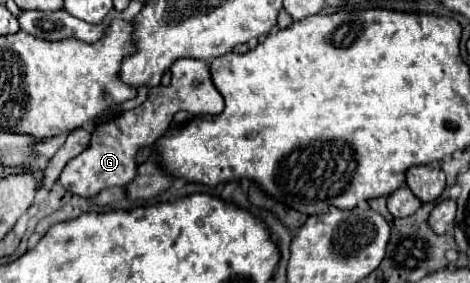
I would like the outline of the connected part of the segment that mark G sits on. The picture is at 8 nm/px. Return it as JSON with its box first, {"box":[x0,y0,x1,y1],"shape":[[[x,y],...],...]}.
{"box":[59,60,223,198],"shape":[[[175,60],[171,74],[173,78],[169,86],[159,84],[149,88],[149,98],[141,106],[123,112],[115,120],[93,130],[91,144],[79,156],[71,158],[59,176],[65,190],[83,198],[95,198],[105,188],[127,186],[127,182],[135,178],[135,170],[139,166],[137,152],[141,148],[151,148],[153,142],[157,142],[167,132],[177,112],[185,110],[193,116],[215,116],[223,112],[223,96],[215,90],[215,84],[211,82],[211,70],[205,60]]]}

